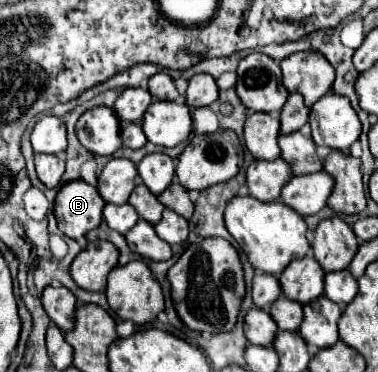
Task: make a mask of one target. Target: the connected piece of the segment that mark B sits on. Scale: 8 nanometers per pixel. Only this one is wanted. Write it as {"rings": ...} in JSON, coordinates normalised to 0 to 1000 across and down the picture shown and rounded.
{"rings":[[[220,484],[167,495],[146,532],[146,586],[156,618],[183,640],[220,640],[267,602],[272,554],[278,538],[267,538],[251,500],[235,500]]]}

